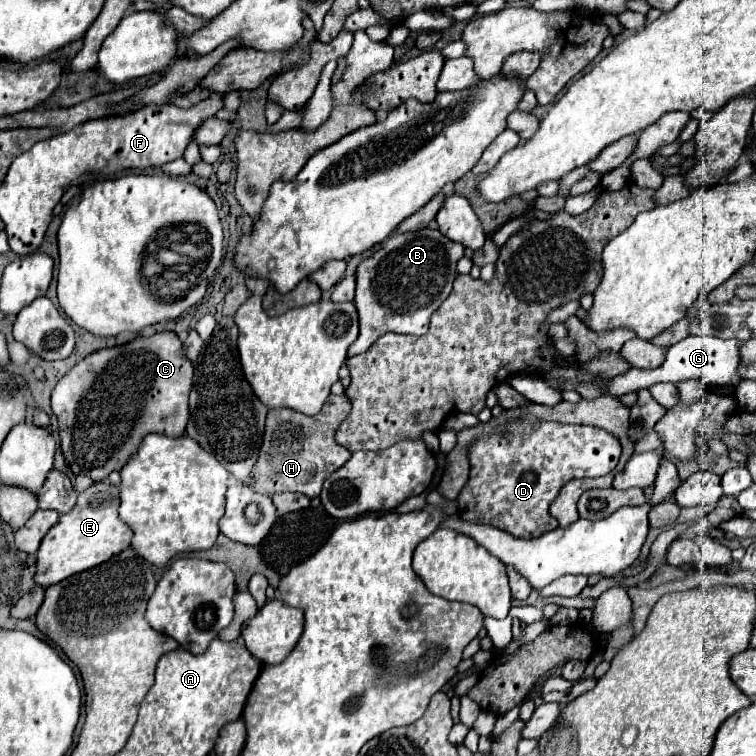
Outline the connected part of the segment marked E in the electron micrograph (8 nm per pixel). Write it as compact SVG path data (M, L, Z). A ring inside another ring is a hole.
M107 481L93 483L89 489L79 493L75 507L69 513L61 515L59 523L43 537L37 551L37 571L33 581L41 587L49 587L75 573L97 567L129 547L133 531L119 519L117 507L119 489Z

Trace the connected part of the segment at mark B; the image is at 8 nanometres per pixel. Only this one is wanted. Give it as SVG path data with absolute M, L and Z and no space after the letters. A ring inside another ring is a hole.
M421 229L415 233L393 233L383 247L357 267L355 307L359 311L359 337L351 345L349 355L367 351L385 333L425 335L435 309L451 293L457 277L457 261L465 247L447 239L437 229Z

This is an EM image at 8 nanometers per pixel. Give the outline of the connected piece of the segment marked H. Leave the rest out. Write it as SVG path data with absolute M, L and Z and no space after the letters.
M345 393L329 395L323 409L313 417L287 407L269 409L263 443L259 449L259 459L253 467L255 481L251 483L243 481L243 485L249 485L251 489L263 495L291 491L291 493L301 493L309 499L317 497L321 493L321 485L327 479L327 475L343 467L345 461L351 457L351 451L335 441L335 431L349 415L349 411L351 411L351 401Z

